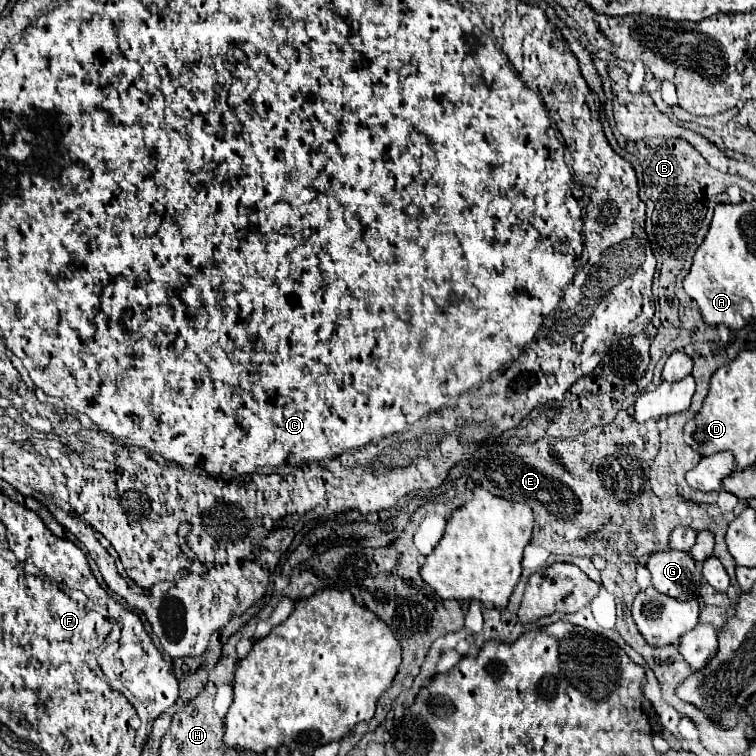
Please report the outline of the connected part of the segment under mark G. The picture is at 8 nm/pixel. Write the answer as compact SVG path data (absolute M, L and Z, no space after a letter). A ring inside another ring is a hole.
M684 551L652 553L646 567L652 573L654 587L674 599L692 599L698 595L701 574L695 561Z

